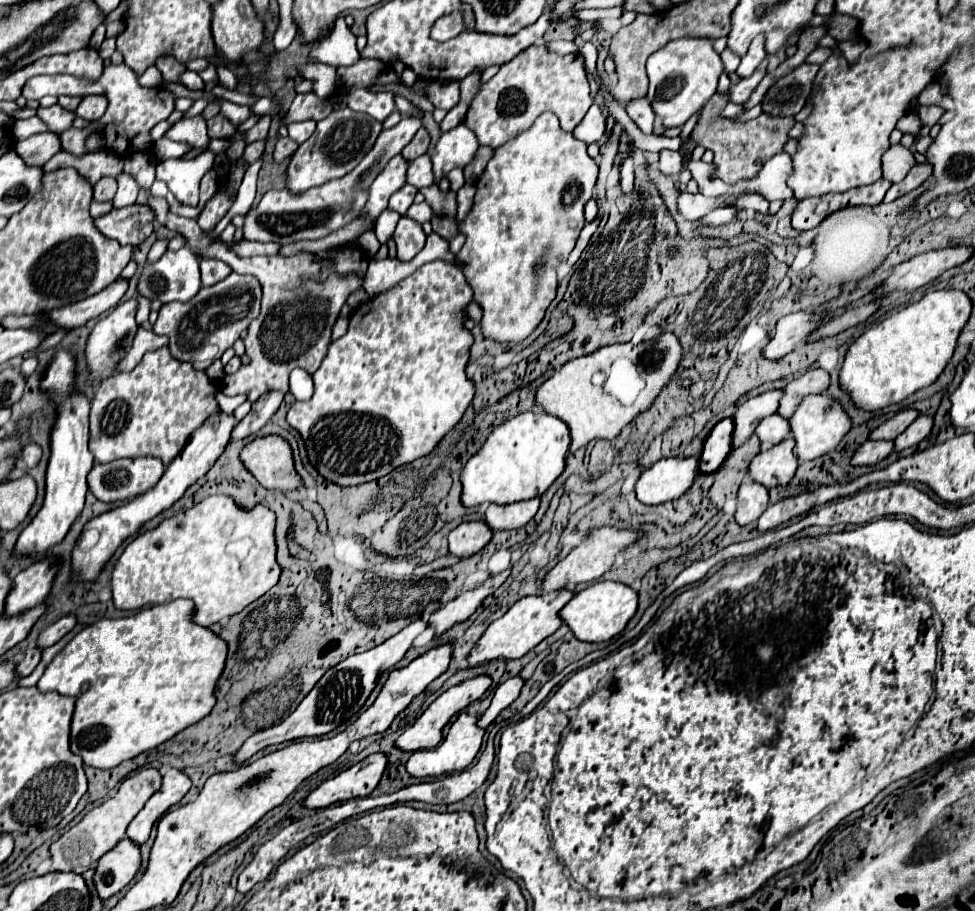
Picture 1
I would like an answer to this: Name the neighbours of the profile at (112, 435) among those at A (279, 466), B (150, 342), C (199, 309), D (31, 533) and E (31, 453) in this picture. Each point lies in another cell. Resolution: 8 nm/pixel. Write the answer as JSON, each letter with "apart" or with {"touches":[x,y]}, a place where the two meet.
{"A":"apart","B":{"touches":[142,357]},"C":{"touches":[184,360]},"D":{"touches":[89,435]},"E":"apart"}

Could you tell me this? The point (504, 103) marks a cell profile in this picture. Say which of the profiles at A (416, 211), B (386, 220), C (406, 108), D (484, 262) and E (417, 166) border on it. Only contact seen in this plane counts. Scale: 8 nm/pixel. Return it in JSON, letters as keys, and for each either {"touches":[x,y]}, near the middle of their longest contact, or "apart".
{"A":"apart","B":"apart","C":"apart","D":{"touches":[559,125]},"E":"apart"}

